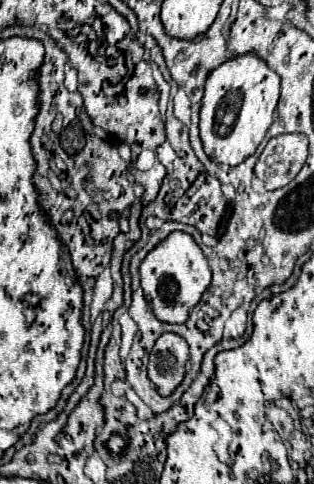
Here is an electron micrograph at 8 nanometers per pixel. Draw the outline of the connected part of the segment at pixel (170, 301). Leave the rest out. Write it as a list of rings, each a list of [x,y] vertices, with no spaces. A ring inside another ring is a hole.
[[[172,231],[140,263],[140,285],[154,315],[166,323],[184,323],[188,311],[200,301],[212,273],[200,245],[184,231]]]

